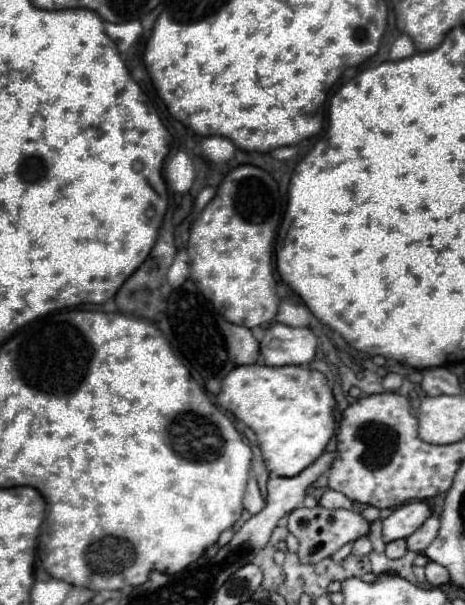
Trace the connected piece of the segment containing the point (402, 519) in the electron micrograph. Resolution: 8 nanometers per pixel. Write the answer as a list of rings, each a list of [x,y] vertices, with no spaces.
[[[409,502],[391,512],[383,520],[383,540],[393,542],[399,538],[411,536],[415,530],[423,526],[423,522],[433,514],[427,502]]]

